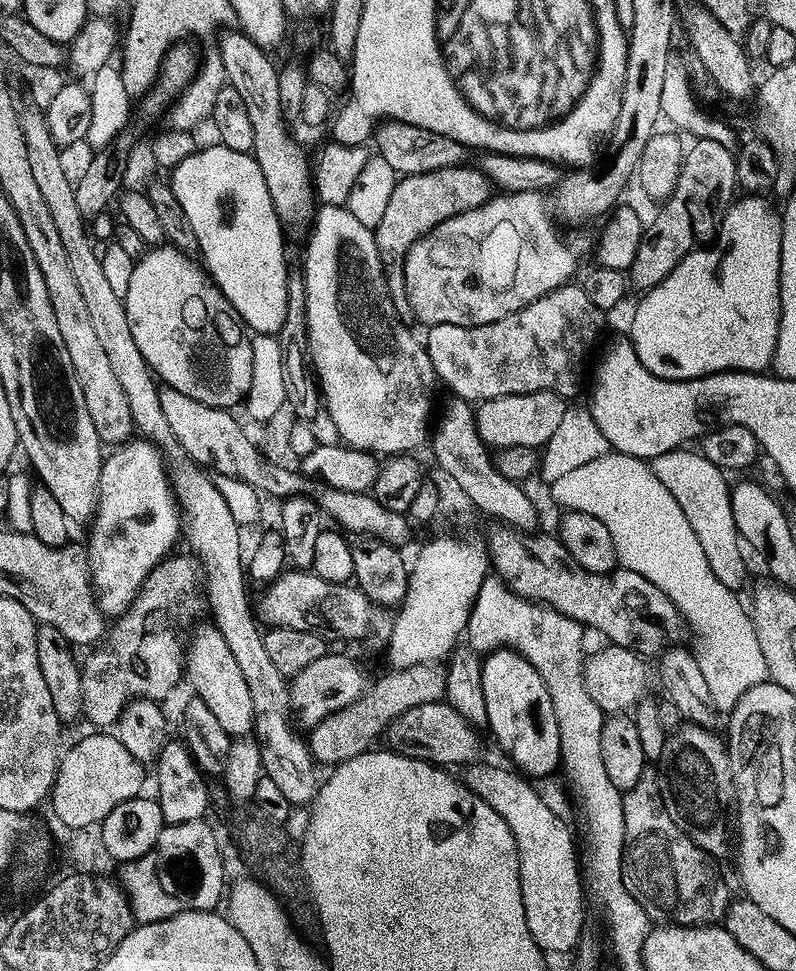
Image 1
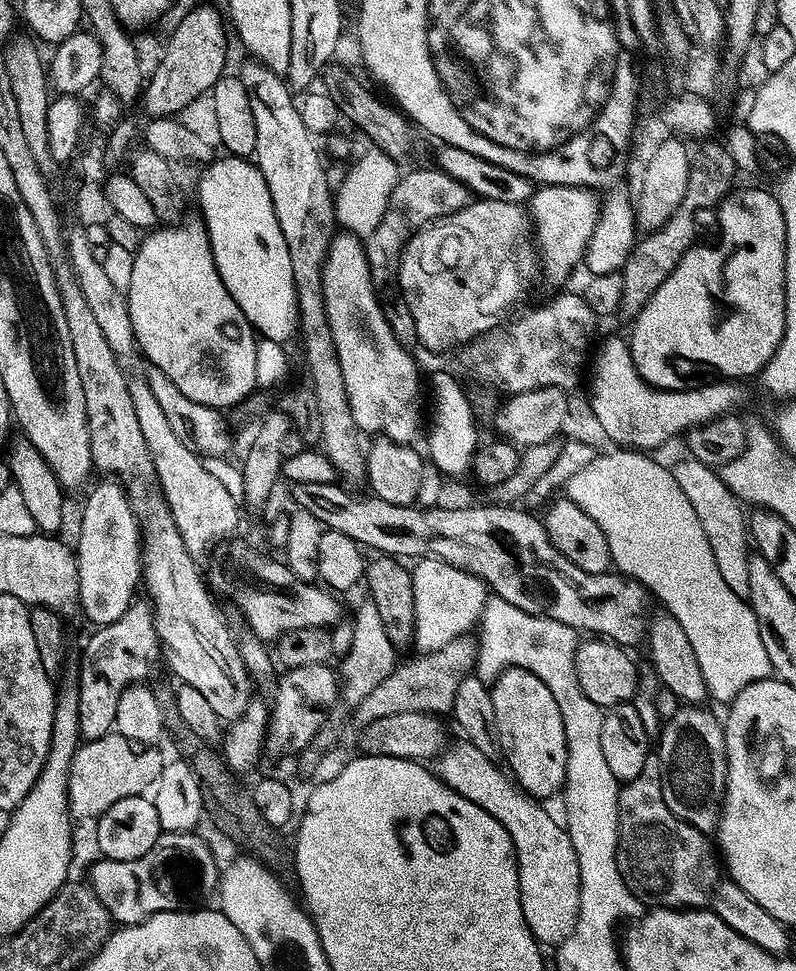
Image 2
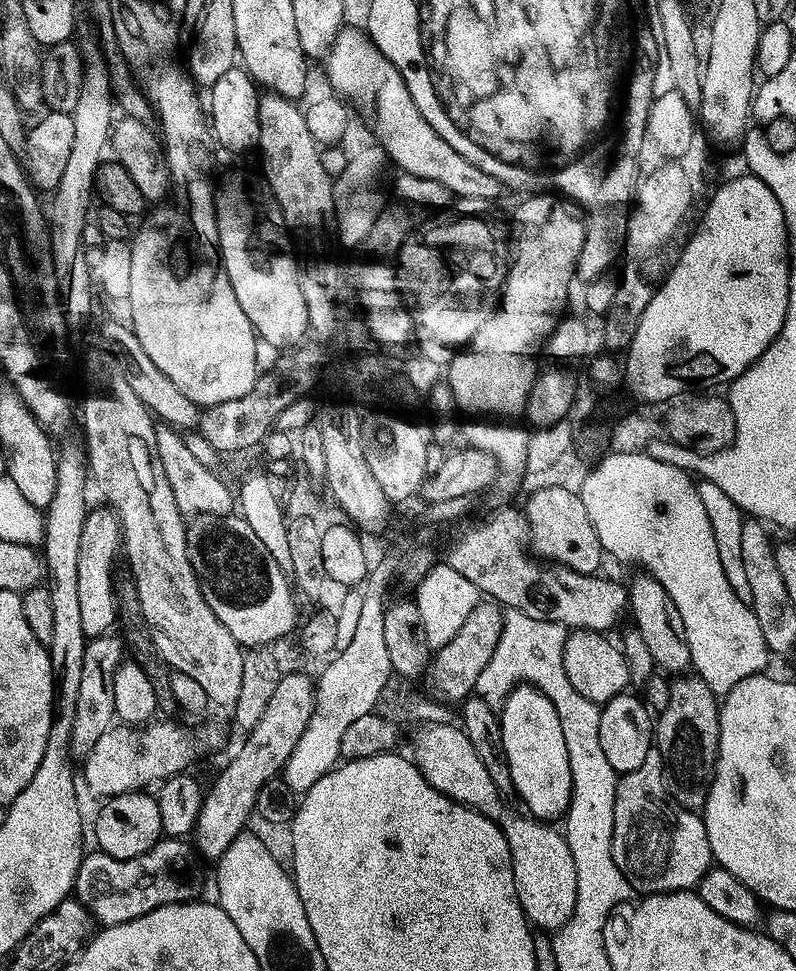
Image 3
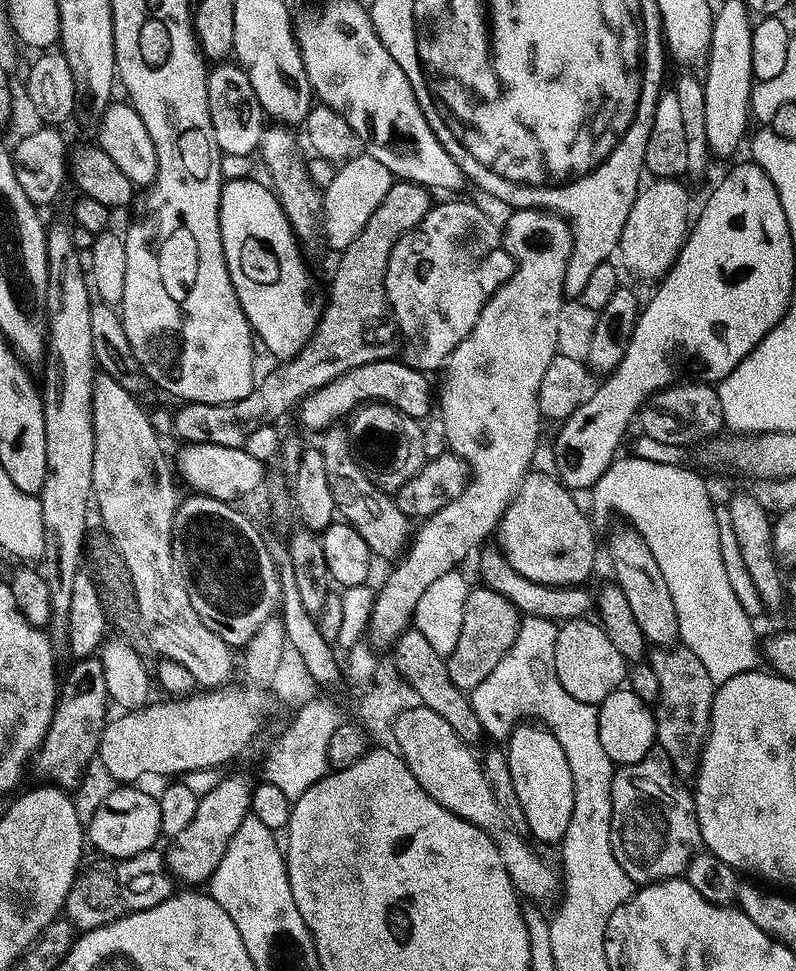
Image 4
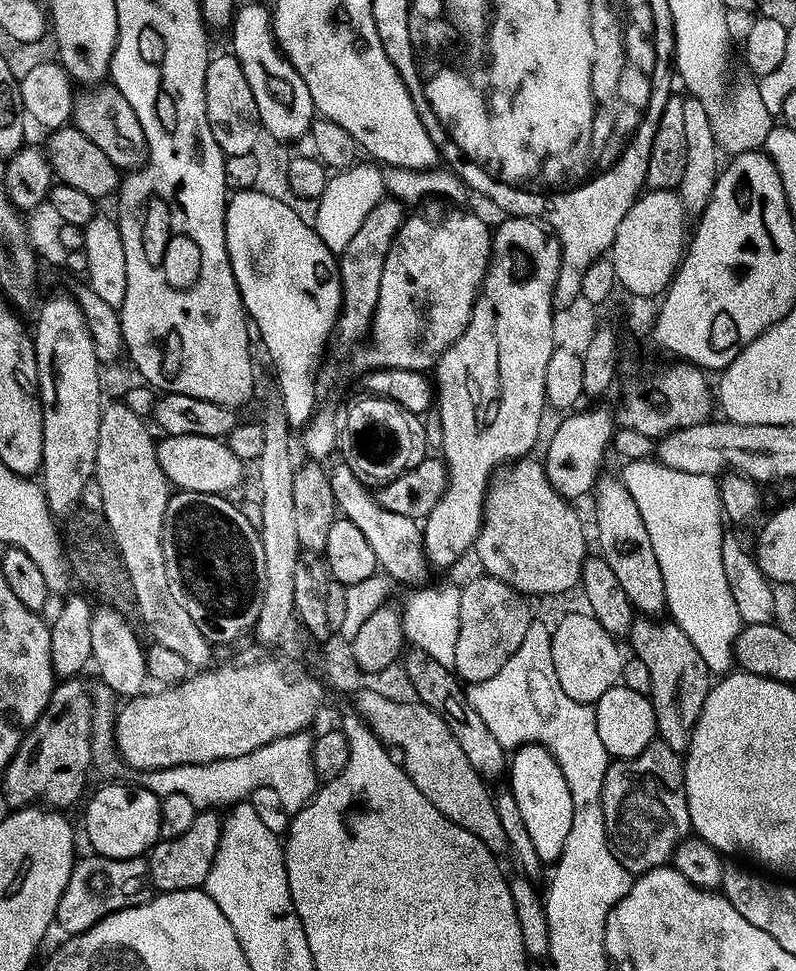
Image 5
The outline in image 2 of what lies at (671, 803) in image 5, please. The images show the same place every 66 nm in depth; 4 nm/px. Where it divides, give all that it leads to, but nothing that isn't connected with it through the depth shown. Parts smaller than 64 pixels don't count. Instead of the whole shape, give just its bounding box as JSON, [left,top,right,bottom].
[616,755,722,908]

